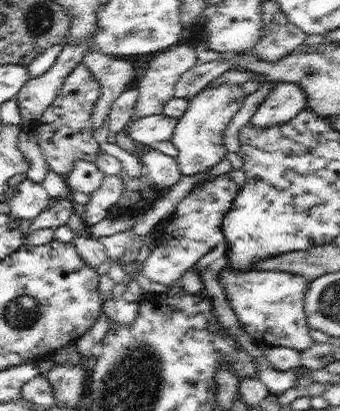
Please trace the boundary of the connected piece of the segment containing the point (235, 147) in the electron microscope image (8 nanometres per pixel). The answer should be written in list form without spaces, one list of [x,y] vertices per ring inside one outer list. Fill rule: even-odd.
[[[265,80],[265,84],[263,84],[259,90],[255,90],[253,94],[249,94],[249,96],[243,98],[241,108],[239,108],[237,114],[227,122],[225,132],[223,132],[223,144],[225,144],[225,150],[227,150],[227,152],[239,152],[239,148],[241,148],[241,144],[239,144],[239,130],[241,130],[245,124],[251,122],[251,118],[253,118],[253,114],[257,112],[259,104],[265,100],[265,96],[271,92],[273,86],[275,86],[275,82],[267,82],[267,80]]]

